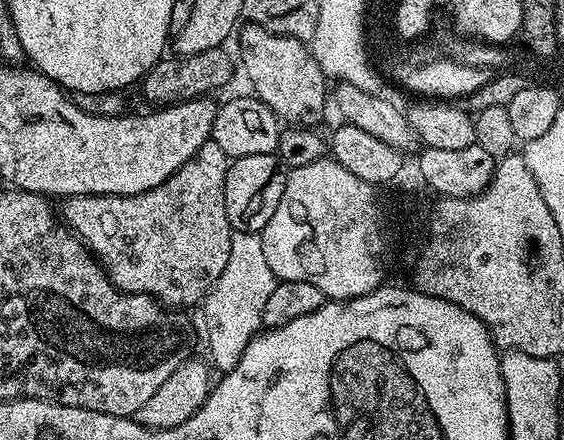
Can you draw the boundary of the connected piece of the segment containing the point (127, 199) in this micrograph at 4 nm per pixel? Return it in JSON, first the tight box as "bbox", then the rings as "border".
{"bbox":[60,141,232,308],"border":[[[214,141],[205,142],[187,162],[177,170],[171,178],[164,180],[156,188],[152,188],[143,194],[83,194],[81,196],[70,196],[65,199],[66,202],[60,206],[60,218],[63,223],[73,233],[77,234],[78,239],[83,242],[86,249],[97,258],[102,269],[110,278],[111,284],[123,294],[148,294],[151,298],[157,300],[166,308],[186,308],[182,306],[194,306],[203,301],[206,295],[210,293],[211,288],[220,280],[220,272],[224,272],[224,267],[228,264],[228,252],[232,252],[232,231],[228,212],[224,208],[224,180],[228,176],[228,168],[232,159],[226,155],[224,148]]]}

